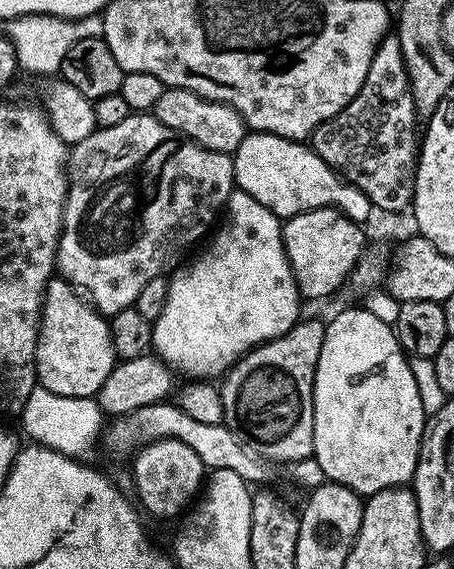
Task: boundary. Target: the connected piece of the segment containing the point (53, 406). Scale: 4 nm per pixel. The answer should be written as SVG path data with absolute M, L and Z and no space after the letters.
M41 385L34 386L32 393L28 393L20 416L22 427L30 438L27 440L71 457L86 457L82 455L88 454L97 443L99 446L104 431L102 421L104 414L97 398L60 397L60 393L52 393L52 389L44 389Z

